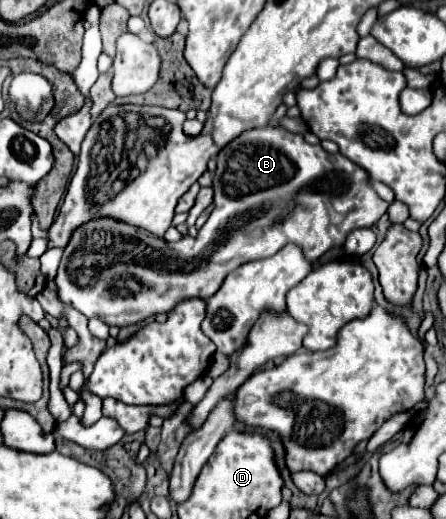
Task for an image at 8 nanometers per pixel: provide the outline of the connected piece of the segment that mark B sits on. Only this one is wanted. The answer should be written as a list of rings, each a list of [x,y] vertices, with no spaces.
[[[261,126],[239,134],[217,154],[217,170],[213,174],[215,210],[195,238],[185,236],[179,242],[167,244],[163,238],[147,230],[99,218],[77,228],[65,246],[55,284],[57,294],[65,304],[71,304],[87,318],[99,318],[111,326],[137,324],[153,314],[169,312],[183,298],[211,298],[223,284],[225,276],[249,260],[273,256],[285,244],[293,242],[303,248],[309,262],[321,258],[333,246],[341,246],[347,234],[355,228],[367,228],[387,212],[387,202],[371,188],[369,174],[345,158],[329,154],[319,144],[309,144],[301,134],[291,134],[283,128]]]

